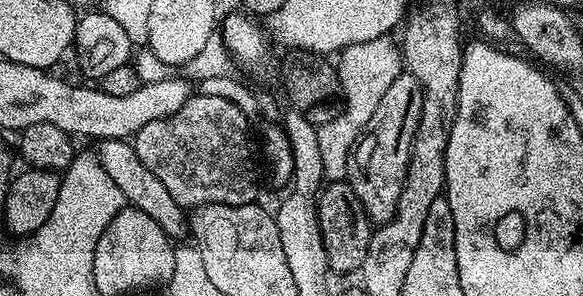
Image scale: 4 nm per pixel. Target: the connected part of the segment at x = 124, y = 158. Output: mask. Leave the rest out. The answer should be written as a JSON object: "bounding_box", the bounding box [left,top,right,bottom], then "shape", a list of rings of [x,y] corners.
{"bounding_box":[99,139,190,239],"shape":[[[110,139],[101,140],[99,145],[100,165],[106,171],[106,175],[114,179],[114,187],[122,191],[125,202],[131,208],[150,215],[150,219],[154,219],[154,223],[162,227],[162,231],[169,239],[187,238],[190,233],[190,217],[185,206],[176,202],[174,195],[170,195],[170,191],[166,191],[166,186],[154,176],[154,171],[150,171],[150,167],[146,167],[146,163],[138,159],[135,144],[128,139]]]}

